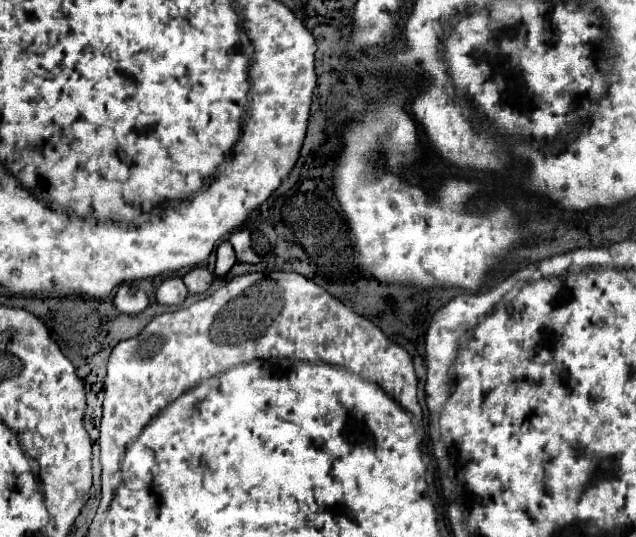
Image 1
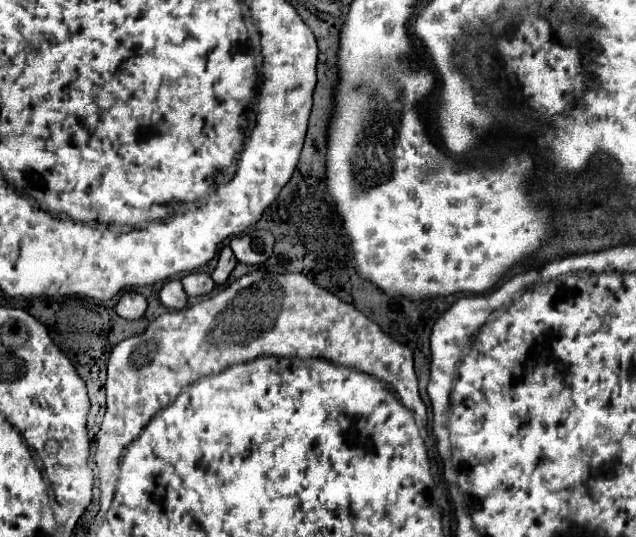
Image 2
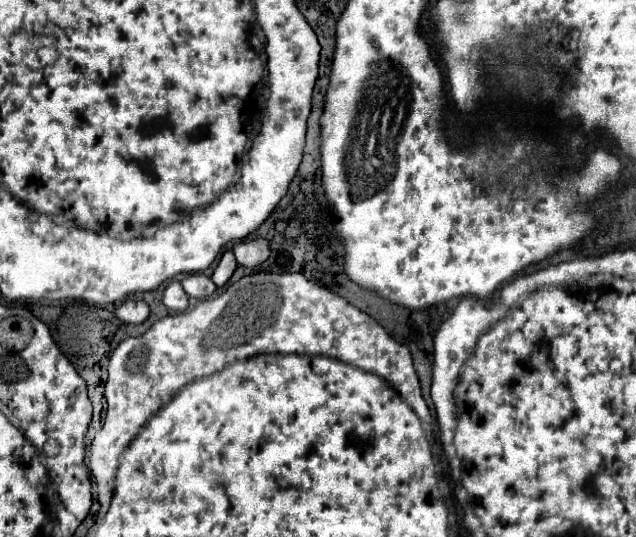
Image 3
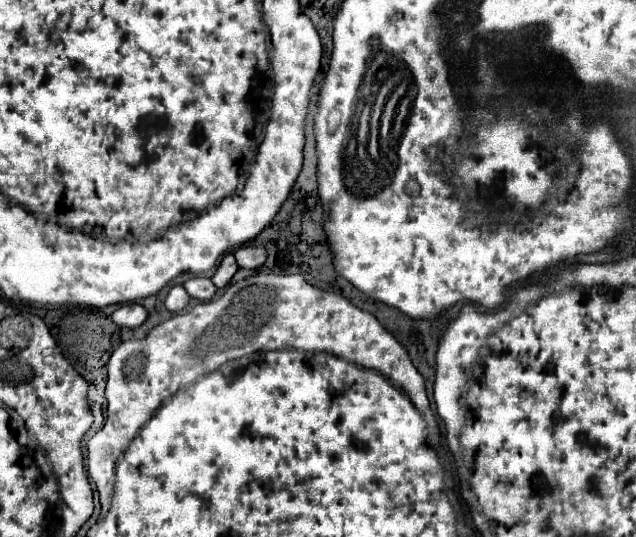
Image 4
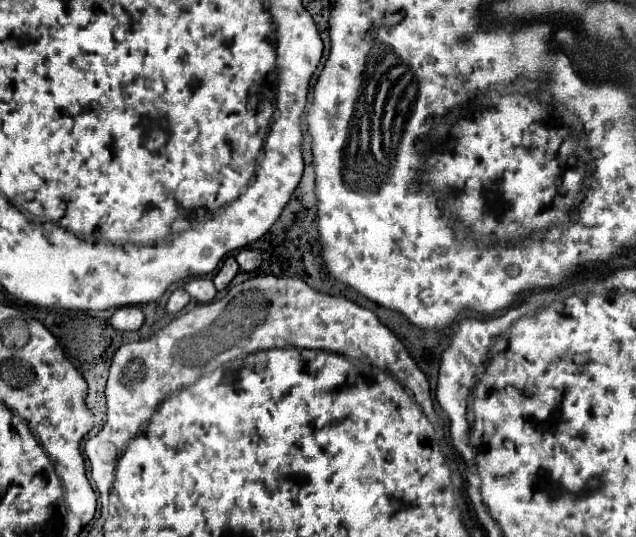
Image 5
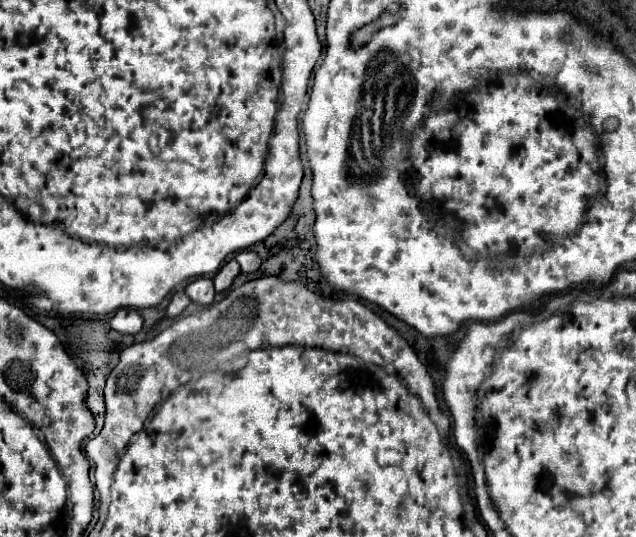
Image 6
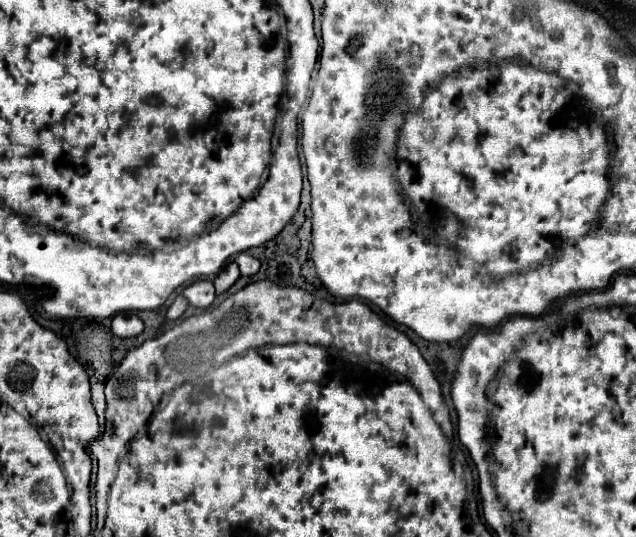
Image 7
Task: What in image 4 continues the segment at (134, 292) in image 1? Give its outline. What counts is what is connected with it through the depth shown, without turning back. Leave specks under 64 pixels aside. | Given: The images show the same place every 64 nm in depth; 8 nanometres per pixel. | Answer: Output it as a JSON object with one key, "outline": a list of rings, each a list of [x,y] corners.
{"outline":[[[124,304],[110,318],[120,328],[138,328],[146,320],[148,312],[140,304]]]}

